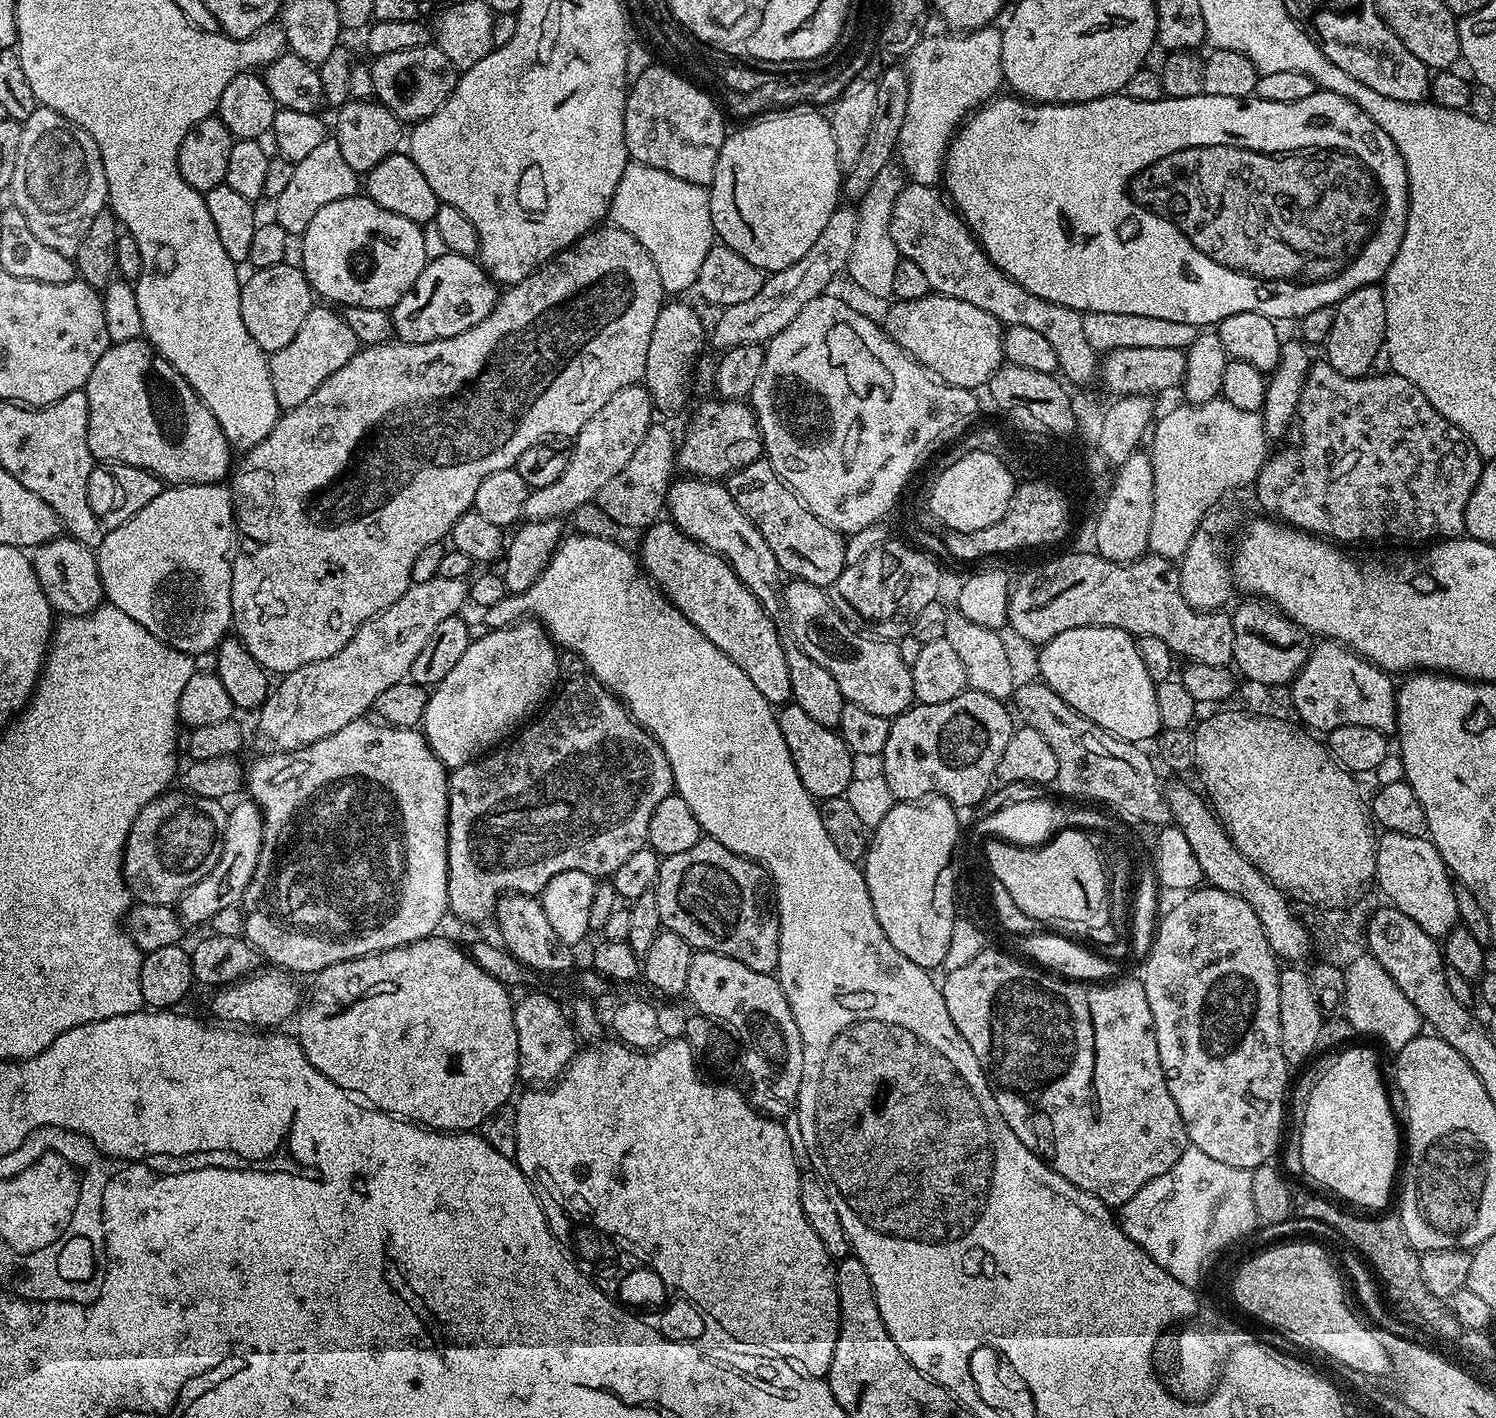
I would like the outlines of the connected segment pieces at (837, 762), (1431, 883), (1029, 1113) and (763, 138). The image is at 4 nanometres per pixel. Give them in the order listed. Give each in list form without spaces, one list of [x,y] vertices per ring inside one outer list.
[[[795,706],[781,707],[778,719],[802,786],[820,802],[828,800],[831,796],[844,796],[848,784],[854,777],[854,771],[852,771],[854,756],[840,732],[824,728],[814,722],[801,708]]]
[[[1381,831],[1378,839],[1375,841],[1376,850],[1376,871],[1374,873],[1374,884],[1384,891],[1384,896],[1389,905],[1398,909],[1402,914],[1406,914],[1406,918],[1410,918],[1414,922],[1418,922],[1418,926],[1422,926],[1422,930],[1426,930],[1426,934],[1430,934],[1433,938],[1443,937],[1451,930],[1458,920],[1458,909],[1456,907],[1456,893],[1454,891],[1453,881],[1450,879],[1450,873],[1444,860],[1440,857],[1440,852],[1435,846],[1430,845],[1431,839],[1427,844],[1420,844],[1423,836],[1408,837],[1406,834]]]
[[[989,954],[970,961],[961,969],[949,971],[945,976],[945,980],[942,980],[942,989],[946,1008],[950,1010],[950,1018],[962,1034],[962,1038],[970,1042],[970,1050],[974,1050],[974,1058],[978,1058],[982,1066],[990,1090],[998,1102],[1002,1118],[1014,1130],[1019,1141],[1033,1154],[1039,1156],[1053,1171],[1060,1174],[1066,1182],[1072,1183],[1082,1192],[1096,1196],[1104,1205],[1123,1206],[1126,1202],[1130,1202],[1130,1198],[1134,1198],[1134,1194],[1138,1194],[1138,1190],[1142,1190],[1142,1186],[1146,1186],[1146,1182],[1158,1177],[1158,1174],[1166,1174],[1166,1170],[1170,1170],[1170,1166],[1174,1166],[1174,1162],[1182,1158],[1183,1152],[1180,1148],[1186,1151],[1190,1146],[1188,1135],[1178,1114],[1178,1106],[1174,1106],[1174,1098],[1170,1098],[1170,1090],[1166,1086],[1162,1062],[1158,1058],[1158,1042],[1154,1030],[1154,1018],[1150,1014],[1150,1002],[1146,1002],[1146,990],[1139,979],[1117,979],[1116,988],[1107,988],[1109,985],[1104,982],[1081,983],[1064,981],[1062,978],[1054,980],[1043,977],[1037,972],[1031,972],[1030,968],[1021,967],[1018,962],[1005,959],[1003,955],[993,957]]]
[[[780,110],[775,114],[765,115],[755,122],[748,122],[745,128],[740,128],[736,133],[725,135],[724,144],[720,147],[718,162],[714,170],[714,178],[710,185],[708,201],[710,202],[710,218],[712,219],[713,233],[718,237],[719,243],[724,244],[730,250],[742,254],[746,262],[764,269],[765,273],[781,272],[783,268],[789,268],[794,262],[798,262],[818,242],[822,230],[826,230],[826,222],[830,222],[830,214],[834,214],[840,200],[840,177],[842,171],[840,163],[836,157],[836,147],[834,146],[834,134],[829,117],[820,112],[794,112],[798,110]]]

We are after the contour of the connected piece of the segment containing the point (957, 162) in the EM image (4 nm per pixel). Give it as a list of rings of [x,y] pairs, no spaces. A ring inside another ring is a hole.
[[[1120,98],[1115,102],[1109,103],[1107,99],[1099,100],[1097,104],[1088,104],[1088,108],[1047,108],[1045,110],[1034,110],[1027,112],[1016,108],[1016,104],[1006,102],[996,104],[996,108],[984,112],[980,116],[982,125],[977,125],[972,136],[964,136],[964,140],[953,139],[947,150],[946,157],[946,180],[948,178],[948,188],[952,191],[954,199],[960,203],[959,211],[966,217],[969,225],[980,227],[978,231],[979,241],[982,243],[984,252],[992,263],[1011,278],[1017,280],[1024,288],[1031,293],[1038,294],[1055,304],[1061,304],[1067,308],[1075,308],[1077,312],[1113,312],[1114,314],[1134,314],[1135,312],[1145,312],[1146,318],[1158,318],[1159,316],[1172,316],[1175,320],[1185,322],[1212,322],[1215,316],[1223,316],[1224,319],[1230,318],[1233,312],[1257,312],[1263,316],[1275,317],[1280,304],[1278,296],[1280,294],[1279,285],[1268,285],[1265,281],[1256,276],[1249,276],[1234,269],[1228,269],[1221,264],[1215,264],[1210,257],[1202,254],[1188,241],[1180,229],[1173,226],[1168,220],[1163,220],[1157,212],[1151,208],[1143,208],[1139,202],[1133,199],[1123,180],[1130,178],[1130,174],[1138,166],[1142,166],[1142,156],[1147,156],[1150,151],[1149,141],[1143,140],[1140,136],[1151,137],[1152,140],[1162,140],[1166,138],[1169,129],[1166,126],[1182,126],[1183,124],[1196,124],[1196,110],[1188,110],[1188,106],[1180,100],[1180,108],[1156,108],[1153,104],[1137,104],[1136,101],[1127,98]],[[1088,120],[1117,120],[1124,124],[1120,128],[1120,136],[1111,140],[1108,136],[1099,136],[1096,128]],[[1052,240],[1056,244],[1072,243],[1076,244],[1072,252],[1052,252]]]

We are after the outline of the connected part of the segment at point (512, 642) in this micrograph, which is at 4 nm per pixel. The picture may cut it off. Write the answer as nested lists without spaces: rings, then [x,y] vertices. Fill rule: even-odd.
[[[537,621],[516,623],[491,629],[483,637],[471,641],[466,653],[429,695],[422,730],[437,758],[448,768],[471,763],[479,759],[484,751],[511,737],[551,697],[550,692],[558,676],[557,647],[544,626]]]

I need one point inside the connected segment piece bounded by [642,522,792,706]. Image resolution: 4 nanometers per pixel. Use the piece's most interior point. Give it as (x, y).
(732, 618)

